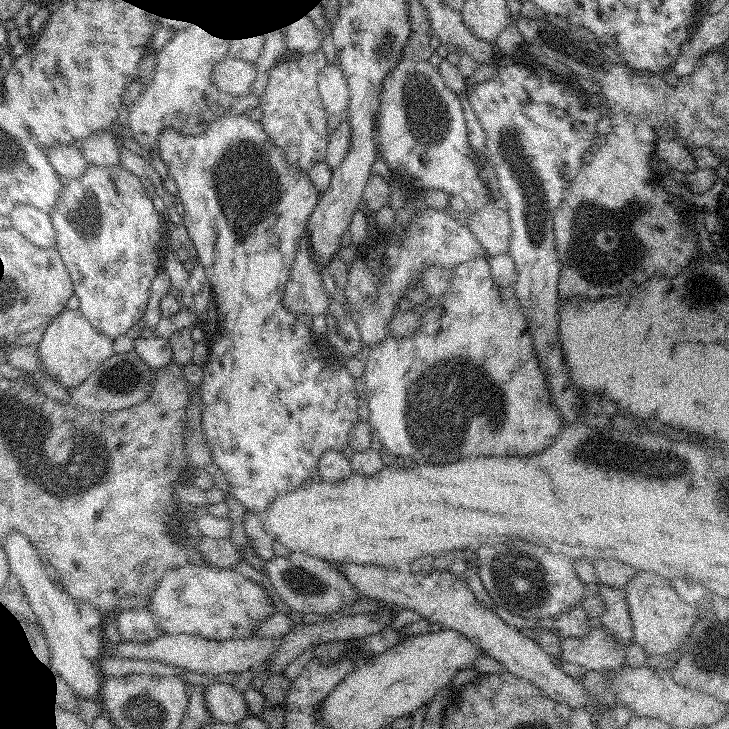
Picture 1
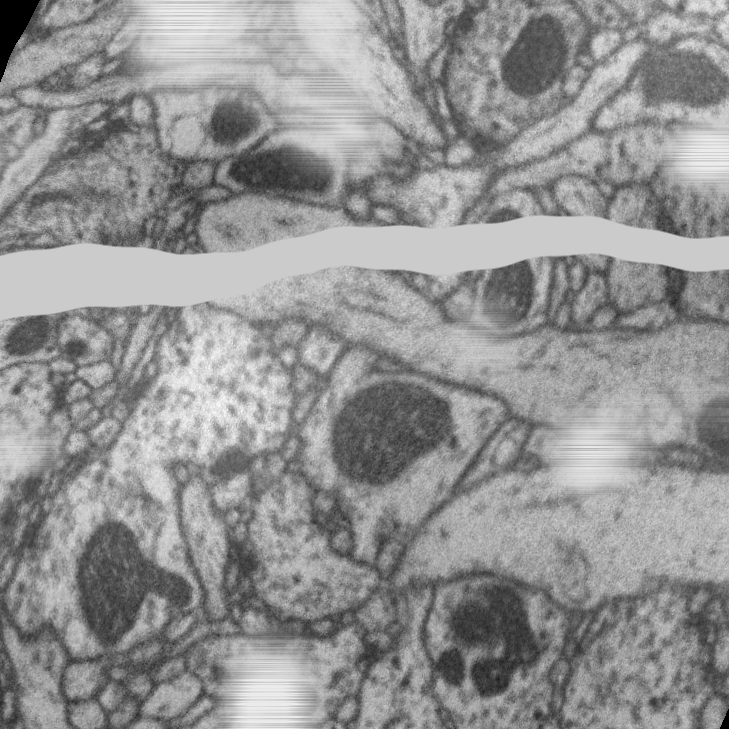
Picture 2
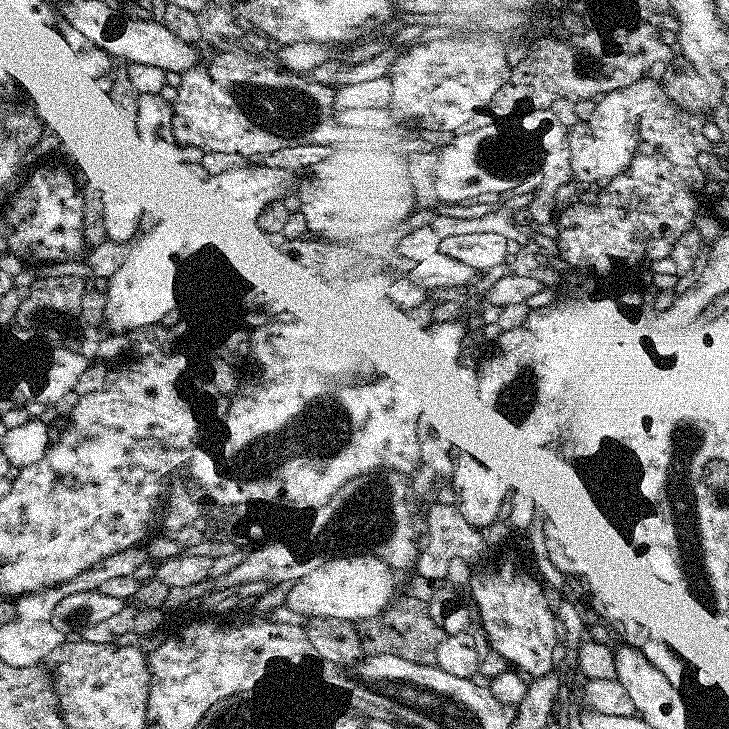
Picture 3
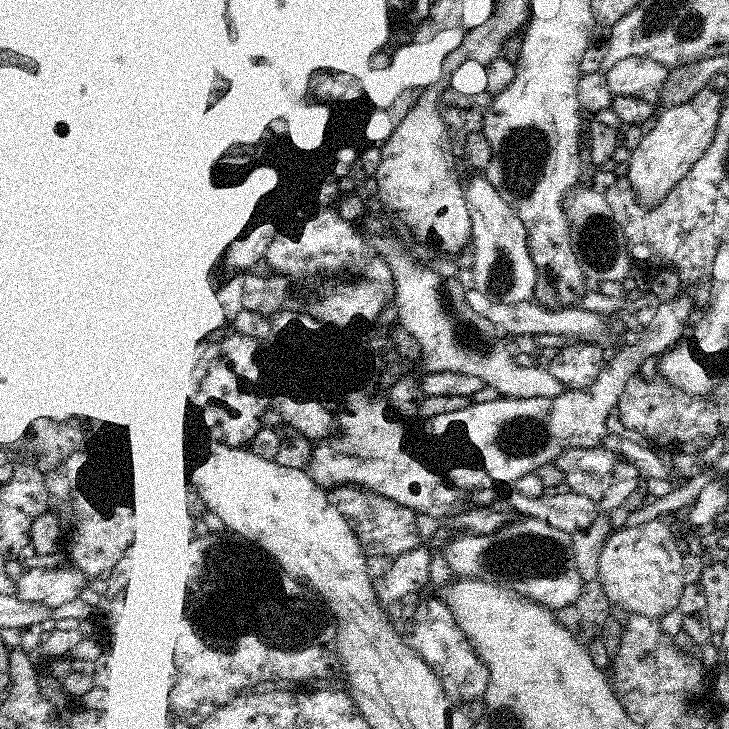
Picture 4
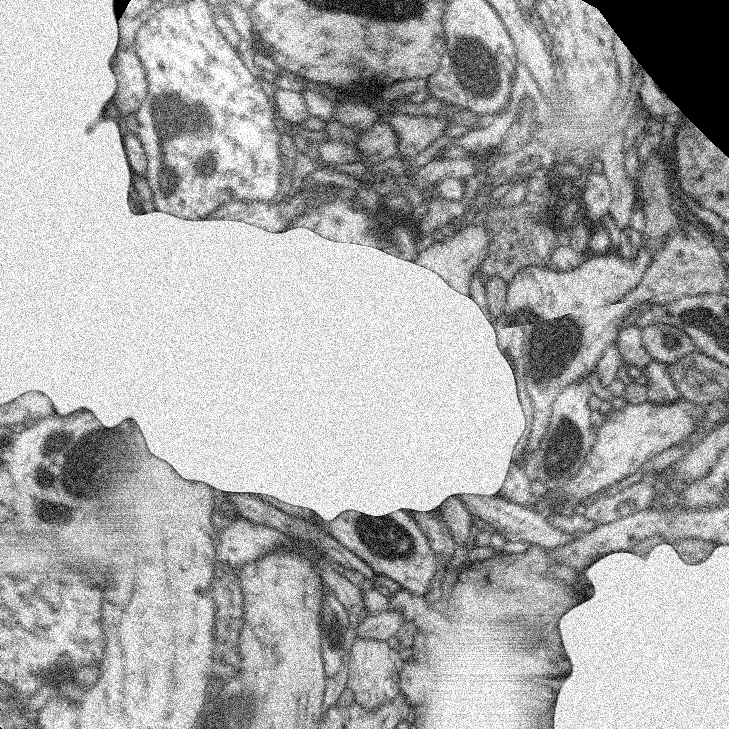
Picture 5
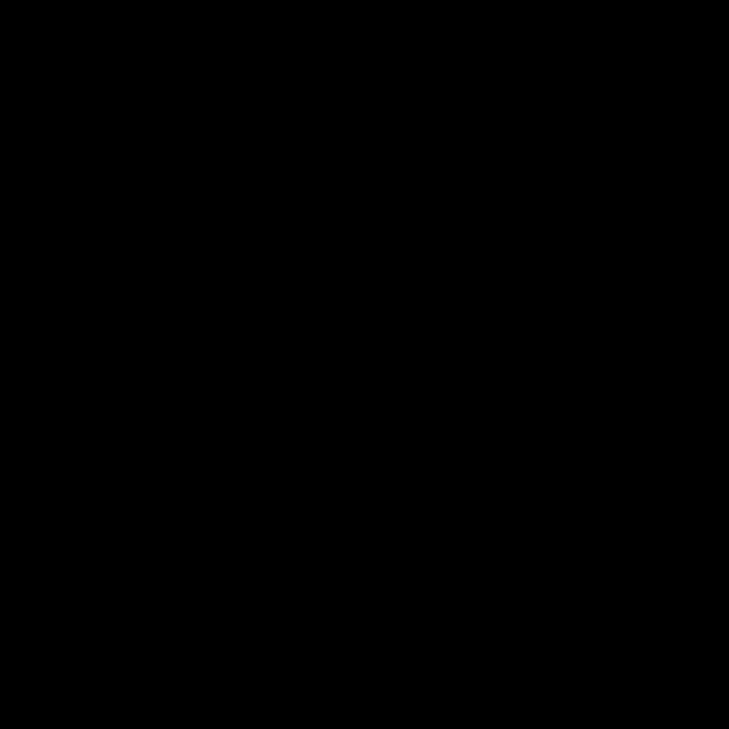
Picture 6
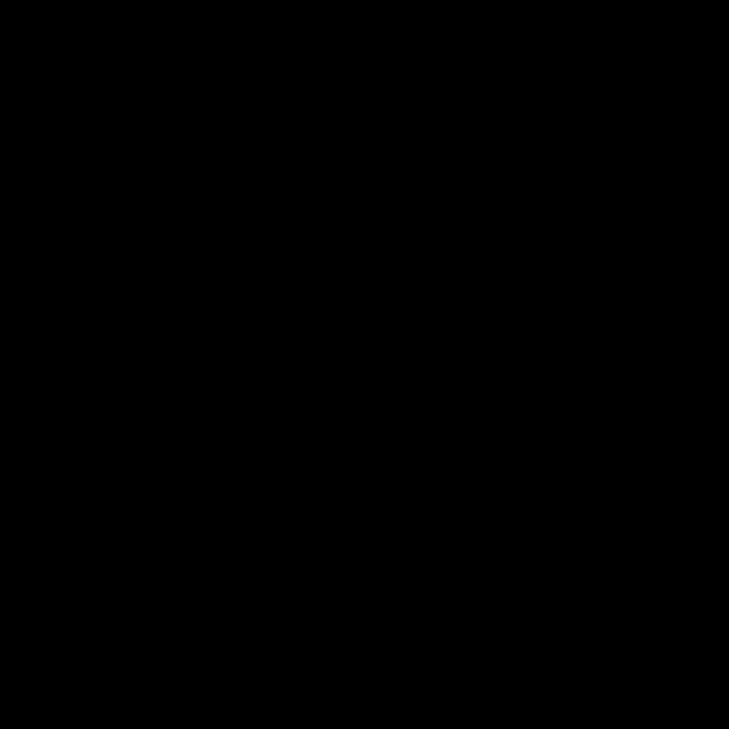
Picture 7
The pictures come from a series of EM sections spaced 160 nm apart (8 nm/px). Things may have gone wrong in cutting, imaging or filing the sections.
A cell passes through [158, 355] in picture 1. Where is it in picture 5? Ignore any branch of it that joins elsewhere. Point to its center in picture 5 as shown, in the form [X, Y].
[377, 139]

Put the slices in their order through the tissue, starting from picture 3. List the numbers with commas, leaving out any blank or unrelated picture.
3, 4, 5, 2, 1

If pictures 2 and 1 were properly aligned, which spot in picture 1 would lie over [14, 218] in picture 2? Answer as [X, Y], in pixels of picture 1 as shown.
[20, 435]

